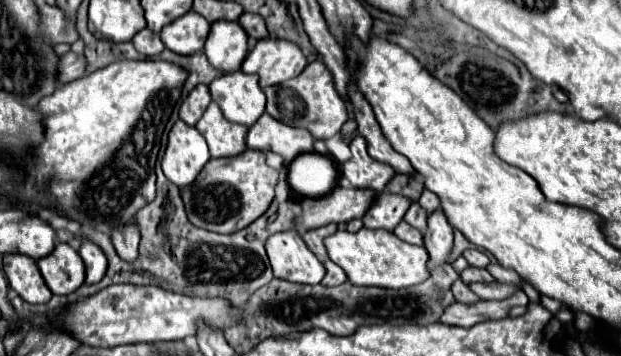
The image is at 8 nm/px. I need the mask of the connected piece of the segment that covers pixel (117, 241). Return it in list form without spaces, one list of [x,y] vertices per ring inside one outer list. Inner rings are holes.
[[[137,224],[115,228],[111,232],[111,240],[113,240],[113,246],[115,246],[119,258],[123,258],[125,262],[135,262],[139,258],[139,250],[137,250],[139,230],[137,230]]]

